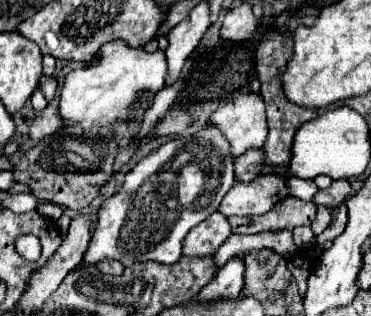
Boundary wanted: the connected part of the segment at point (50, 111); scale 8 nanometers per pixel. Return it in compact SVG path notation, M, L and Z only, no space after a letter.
M57 76L57 92L54 98L47 104L47 107L33 117L33 125L29 129L29 139L33 141L43 141L45 135L57 133L61 129L61 119L59 119L58 106L60 90L64 83L63 76Z

